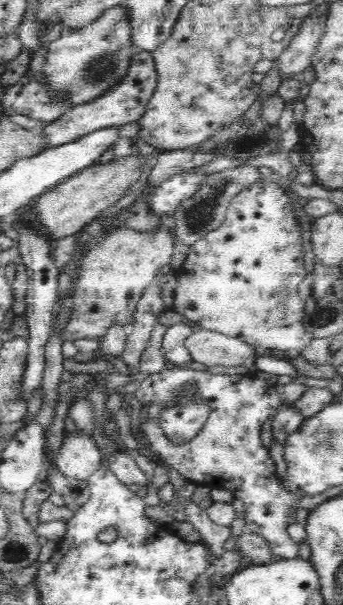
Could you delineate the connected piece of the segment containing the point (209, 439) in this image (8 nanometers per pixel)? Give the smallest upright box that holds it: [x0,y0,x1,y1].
[134,366,299,558]

